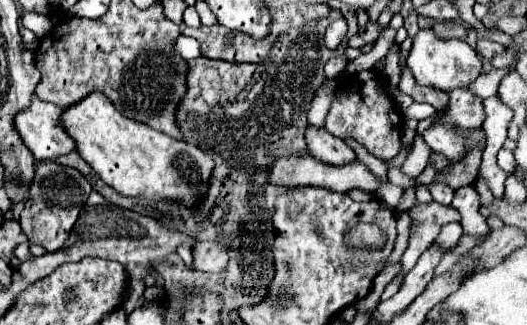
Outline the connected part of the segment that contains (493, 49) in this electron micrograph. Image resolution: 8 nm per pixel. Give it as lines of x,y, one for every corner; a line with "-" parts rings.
479,40
479,42
477,42
477,52
479,52
479,56
483,56
483,58
487,58
487,60
495,58
495,56
501,54
503,50
505,50
505,46
499,44
499,42
491,42
491,40

